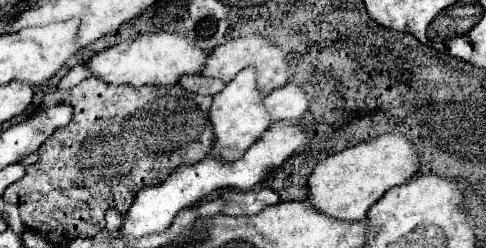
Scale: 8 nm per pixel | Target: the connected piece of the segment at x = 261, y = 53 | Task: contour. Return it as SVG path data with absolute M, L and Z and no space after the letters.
M248 33L244 37L236 37L236 39L226 41L224 45L218 45L214 49L214 53L208 55L208 61L206 61L206 67L202 73L208 77L220 77L224 81L232 81L248 65L256 67L258 79L260 79L260 89L264 93L286 85L290 79L290 63L288 63L288 57L284 55L284 51L272 39L262 37L258 33Z

